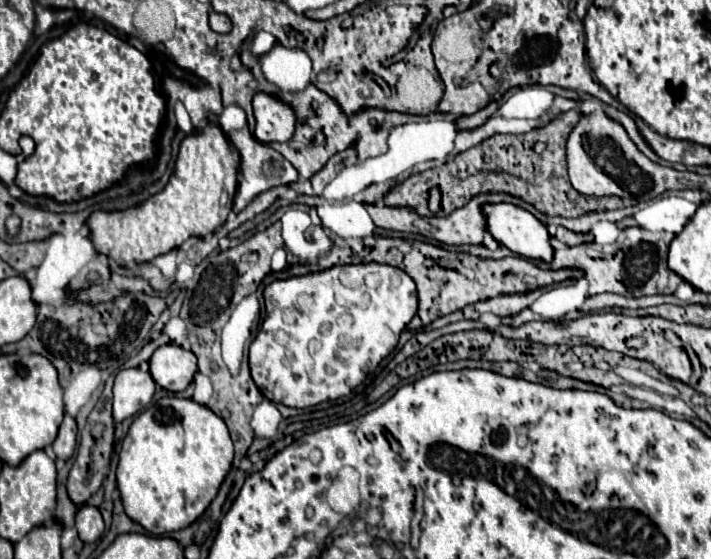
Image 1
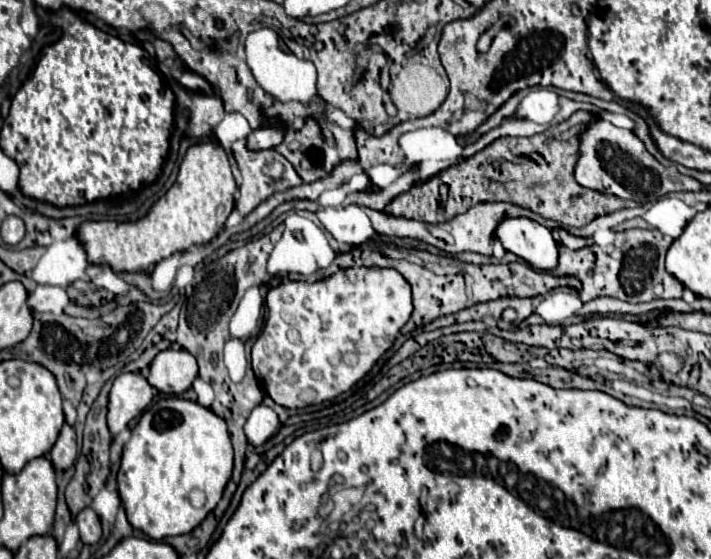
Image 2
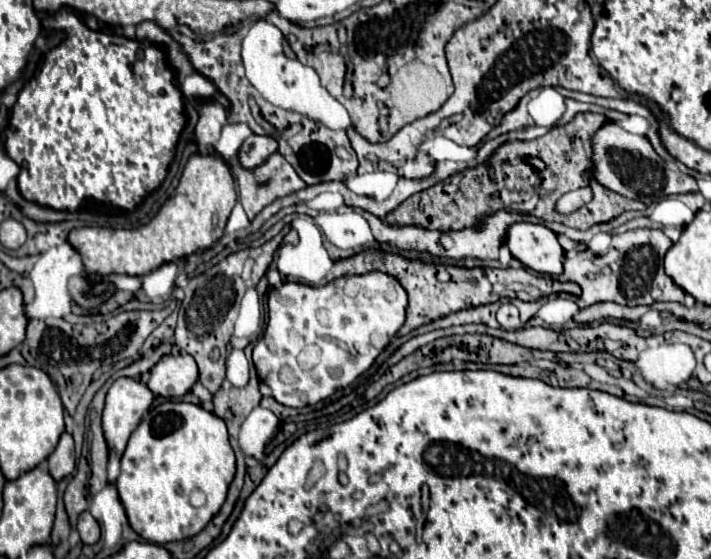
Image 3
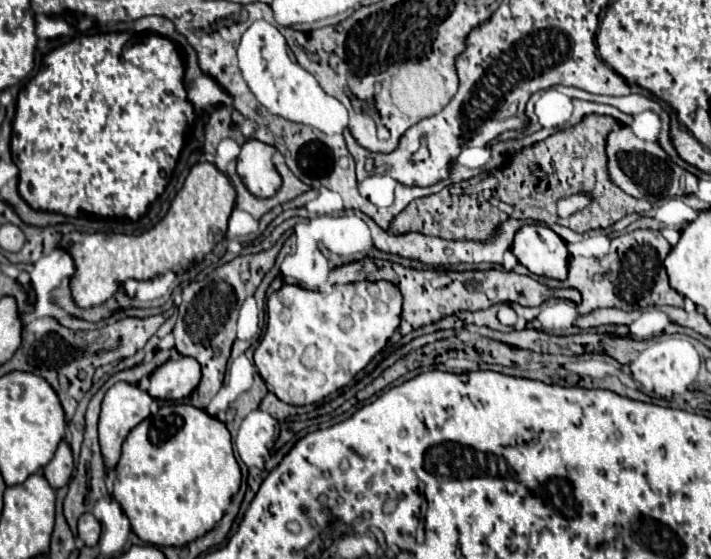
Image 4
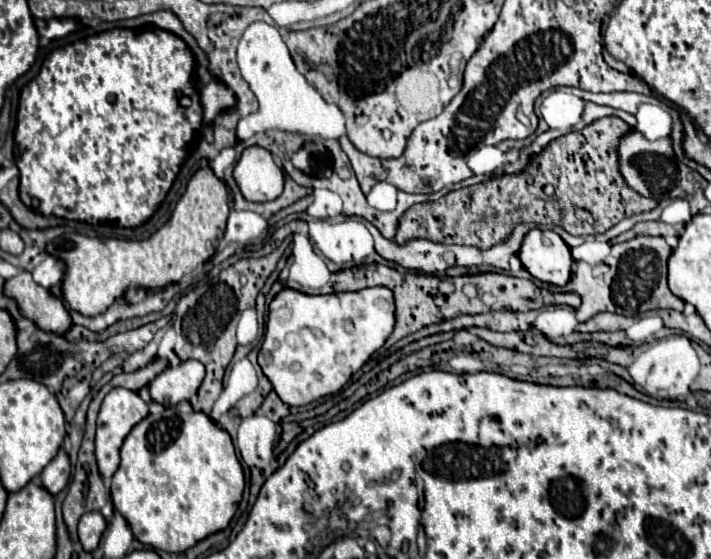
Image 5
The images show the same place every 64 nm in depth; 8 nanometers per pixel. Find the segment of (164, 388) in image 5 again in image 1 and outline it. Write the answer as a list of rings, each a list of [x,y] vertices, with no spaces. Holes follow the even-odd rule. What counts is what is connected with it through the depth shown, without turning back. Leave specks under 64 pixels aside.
[[[172,342],[156,348],[150,358],[150,374],[154,382],[172,392],[184,390],[192,382],[196,370],[196,356]]]

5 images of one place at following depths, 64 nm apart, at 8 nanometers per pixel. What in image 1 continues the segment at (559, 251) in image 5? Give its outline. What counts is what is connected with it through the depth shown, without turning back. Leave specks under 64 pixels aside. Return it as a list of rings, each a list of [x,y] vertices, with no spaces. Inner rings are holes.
[[[500,202],[500,204],[482,204],[482,214],[486,216],[486,226],[488,232],[494,236],[494,240],[498,240],[502,246],[510,248],[514,254],[530,258],[530,260],[544,260],[550,262],[552,260],[552,246],[550,246],[550,236],[546,226],[534,218],[528,210],[524,210],[522,206],[516,204],[508,204],[508,202]]]

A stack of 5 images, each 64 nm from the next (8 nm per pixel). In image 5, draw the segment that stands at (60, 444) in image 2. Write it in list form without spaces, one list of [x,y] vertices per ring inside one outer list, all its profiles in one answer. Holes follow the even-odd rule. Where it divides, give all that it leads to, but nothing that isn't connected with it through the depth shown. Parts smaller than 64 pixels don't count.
[[[60,448],[60,452],[56,454],[56,458],[42,470],[40,474],[40,482],[42,486],[50,492],[50,494],[58,494],[70,480],[70,458],[64,452],[64,448]]]

